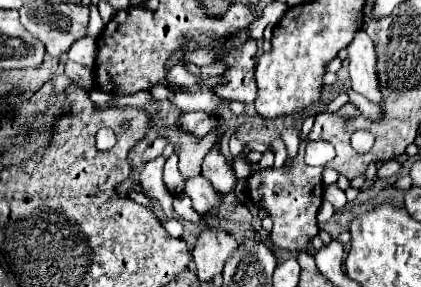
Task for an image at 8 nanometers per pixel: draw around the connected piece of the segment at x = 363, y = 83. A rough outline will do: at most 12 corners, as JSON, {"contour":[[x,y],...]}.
{"contour":[[364,30],[348,50],[352,90],[372,102],[382,94],[376,84],[376,52]]}

